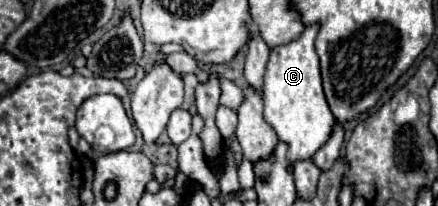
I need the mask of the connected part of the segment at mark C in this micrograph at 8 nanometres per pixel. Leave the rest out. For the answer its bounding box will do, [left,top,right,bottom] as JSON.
[264,24,336,162]

